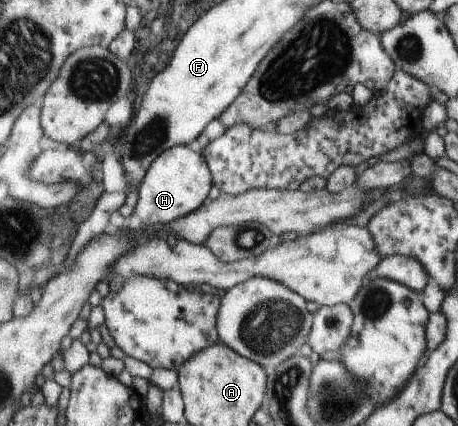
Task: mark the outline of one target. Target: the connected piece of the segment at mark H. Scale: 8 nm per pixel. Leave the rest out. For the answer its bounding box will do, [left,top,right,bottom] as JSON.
[132,145,213,229]

